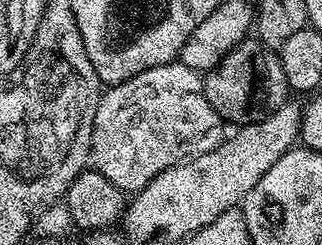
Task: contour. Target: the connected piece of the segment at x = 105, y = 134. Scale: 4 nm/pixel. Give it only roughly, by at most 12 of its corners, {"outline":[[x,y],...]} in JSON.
{"outline":[[199,70],[109,86],[89,160],[133,195],[220,125]]}

